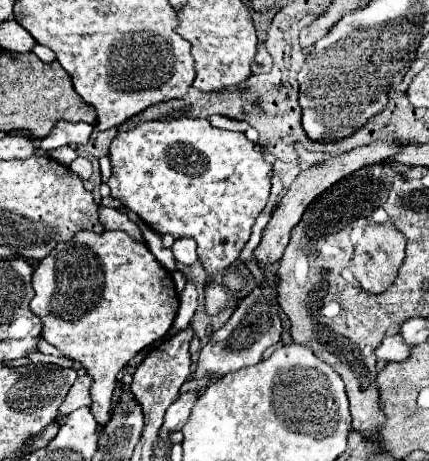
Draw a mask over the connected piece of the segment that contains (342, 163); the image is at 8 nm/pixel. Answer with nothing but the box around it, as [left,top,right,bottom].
[251,138,401,268]

